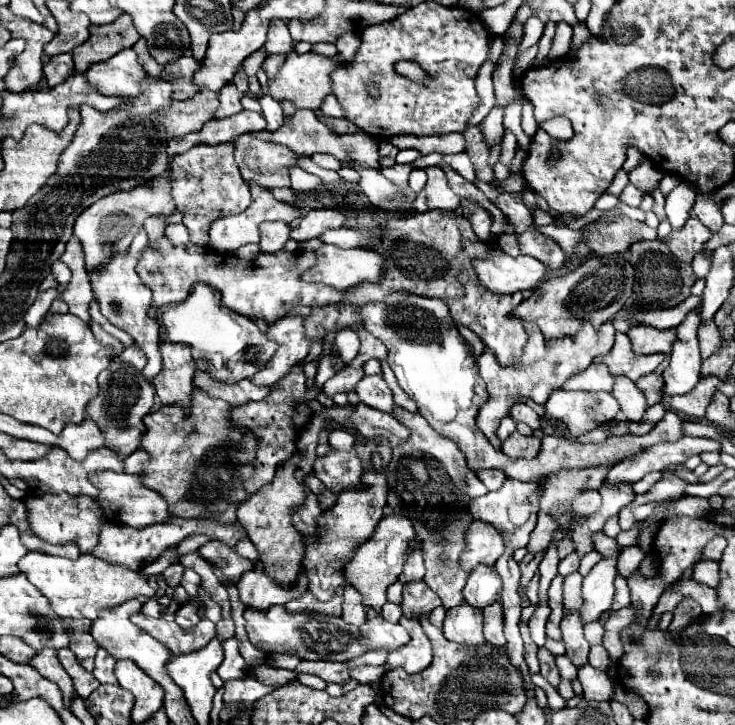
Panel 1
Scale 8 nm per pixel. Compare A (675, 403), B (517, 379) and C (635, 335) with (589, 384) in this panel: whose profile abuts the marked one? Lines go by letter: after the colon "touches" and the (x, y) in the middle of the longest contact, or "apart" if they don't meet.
A: apart
B: touches (579, 372)
C: apart

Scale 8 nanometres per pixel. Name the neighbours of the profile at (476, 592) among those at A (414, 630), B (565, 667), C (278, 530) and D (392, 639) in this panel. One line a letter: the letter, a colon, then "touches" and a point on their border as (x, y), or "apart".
A: apart
B: apart
C: apart
D: apart

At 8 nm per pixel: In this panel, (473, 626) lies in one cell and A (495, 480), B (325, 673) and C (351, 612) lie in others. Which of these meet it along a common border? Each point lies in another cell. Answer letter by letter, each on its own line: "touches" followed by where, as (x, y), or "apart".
A: apart
B: apart
C: apart

